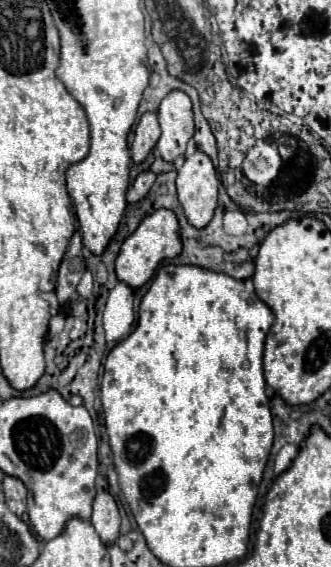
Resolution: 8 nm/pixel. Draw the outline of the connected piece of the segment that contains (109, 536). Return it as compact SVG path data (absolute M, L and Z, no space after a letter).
M101 486L97 488L97 496L93 502L93 514L91 514L91 524L95 526L97 534L101 536L103 544L111 546L119 538L119 508L109 492L101 492Z

